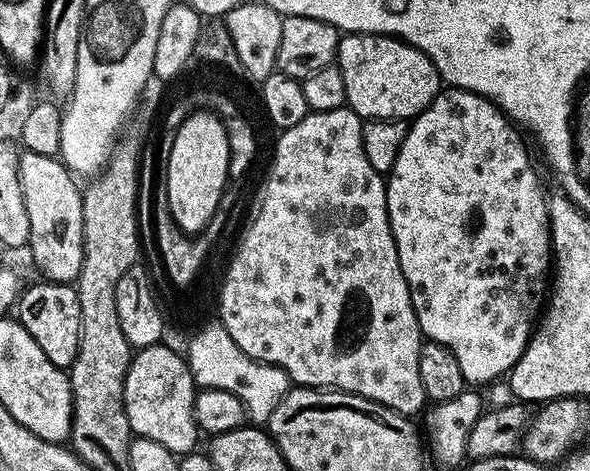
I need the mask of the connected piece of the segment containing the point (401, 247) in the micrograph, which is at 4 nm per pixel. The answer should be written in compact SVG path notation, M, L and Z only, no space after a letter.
M448 87L440 91L435 101L425 111L410 121L405 142L401 142L401 150L385 180L389 226L393 230L401 270L405 274L407 285L411 288L411 301L415 307L415 316L419 319L420 333L430 343L445 346L455 355L457 366L461 366L464 381L471 386L487 384L498 376L506 377L510 373L511 367L519 361L521 354L527 349L527 342L540 319L541 309L549 292L553 253L551 225L547 223L547 196L539 185L539 176L535 173L530 158L527 157L527 148L519 141L515 130L517 130L516 125L487 97L479 96L475 92L466 92L463 88Z

